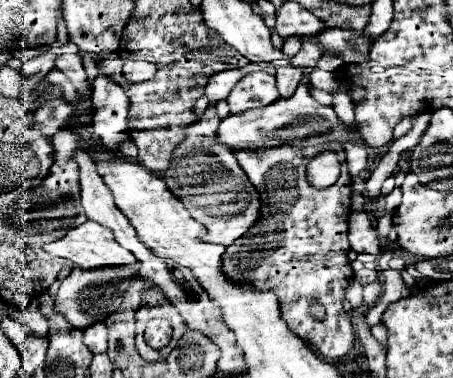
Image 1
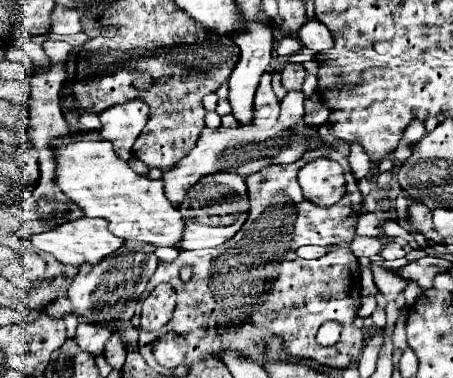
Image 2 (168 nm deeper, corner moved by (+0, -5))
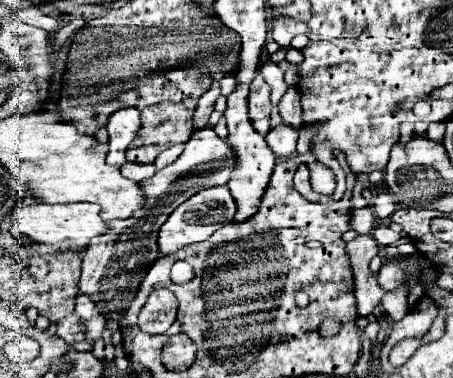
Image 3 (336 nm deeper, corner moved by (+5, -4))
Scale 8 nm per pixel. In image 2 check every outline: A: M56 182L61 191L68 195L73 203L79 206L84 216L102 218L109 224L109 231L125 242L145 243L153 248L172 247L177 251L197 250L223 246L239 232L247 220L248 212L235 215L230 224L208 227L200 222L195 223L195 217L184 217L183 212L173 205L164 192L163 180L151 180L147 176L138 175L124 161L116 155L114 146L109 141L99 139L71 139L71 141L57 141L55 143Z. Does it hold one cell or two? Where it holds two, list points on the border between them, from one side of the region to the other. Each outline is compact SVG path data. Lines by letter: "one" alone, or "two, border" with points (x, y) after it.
A: two, border (185, 217), (183, 219), (185, 226), (182, 237), (177, 244), (184, 249)

